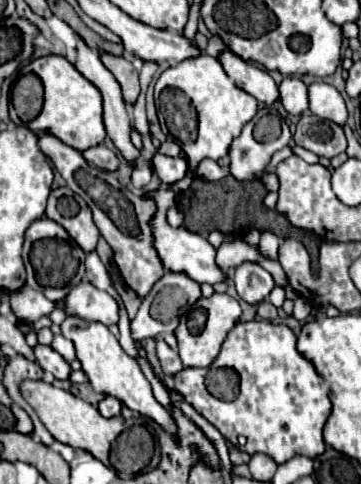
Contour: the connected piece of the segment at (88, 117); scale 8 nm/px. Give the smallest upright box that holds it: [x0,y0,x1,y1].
[23,55,107,151]

